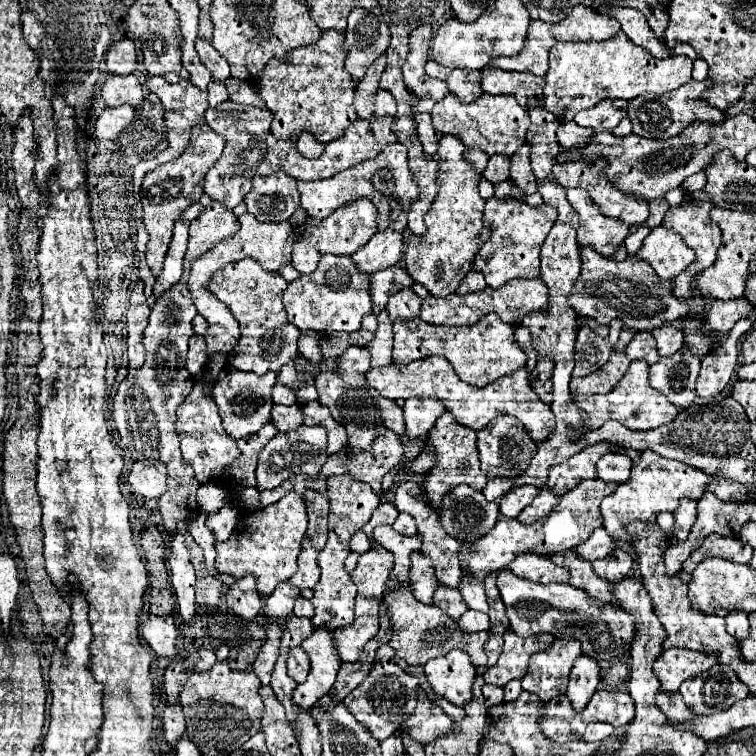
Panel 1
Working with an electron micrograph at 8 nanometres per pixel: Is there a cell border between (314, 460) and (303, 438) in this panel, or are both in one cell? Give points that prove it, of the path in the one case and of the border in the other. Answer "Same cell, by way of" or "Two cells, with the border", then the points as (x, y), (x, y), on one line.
Same cell, by way of (316, 440)

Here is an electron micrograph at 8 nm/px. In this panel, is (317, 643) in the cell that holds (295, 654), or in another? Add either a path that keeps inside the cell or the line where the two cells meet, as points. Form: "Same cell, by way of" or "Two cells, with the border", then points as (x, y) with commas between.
Two cells, with the border (297, 683), (305, 682), (311, 670), (310, 657), (308, 656), (308, 654), (306, 654), (306, 652), (304, 652), (304, 649), (301, 646)

